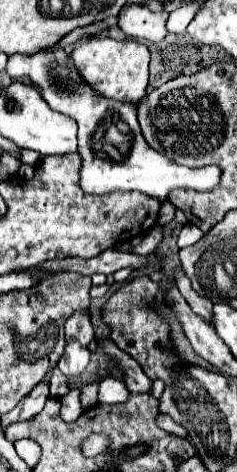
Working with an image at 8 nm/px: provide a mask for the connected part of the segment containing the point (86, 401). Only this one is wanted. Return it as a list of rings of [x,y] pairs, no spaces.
[[[96,383],[82,387],[80,399],[82,399],[82,407],[84,407],[84,409],[90,409],[92,405],[98,403],[98,401],[96,401],[96,393],[98,393],[98,385],[96,385]]]

